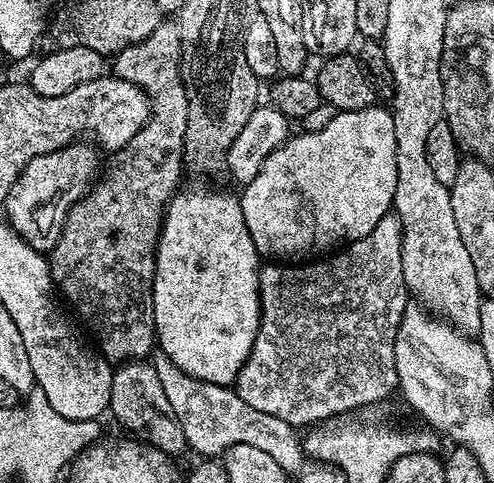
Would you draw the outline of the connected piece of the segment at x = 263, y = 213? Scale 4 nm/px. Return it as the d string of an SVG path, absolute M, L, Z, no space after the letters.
M376 105L338 112L325 129L288 138L263 162L257 177L242 188L239 204L260 256L271 261L307 261L368 235L392 210L396 189L397 137L393 117L386 106Z

